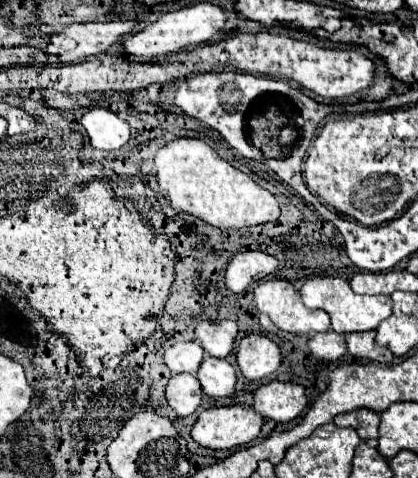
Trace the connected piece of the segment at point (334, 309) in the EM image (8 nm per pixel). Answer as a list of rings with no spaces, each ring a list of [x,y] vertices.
[[[317,276],[307,280],[301,288],[301,300],[307,308],[321,308],[331,316],[331,328],[337,334],[351,334],[351,332],[365,332],[377,330],[377,326],[391,314],[393,302],[391,296],[357,296],[349,282],[339,276]]]

